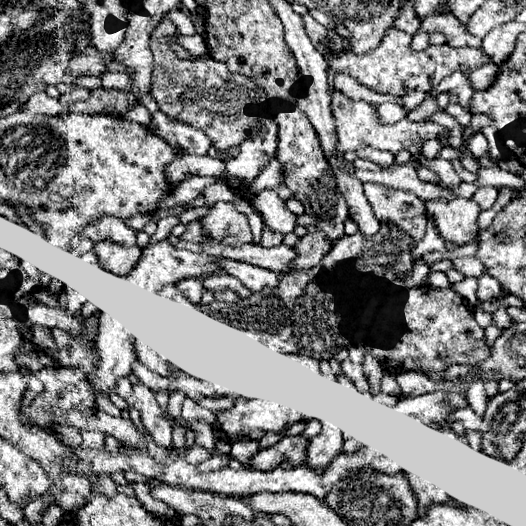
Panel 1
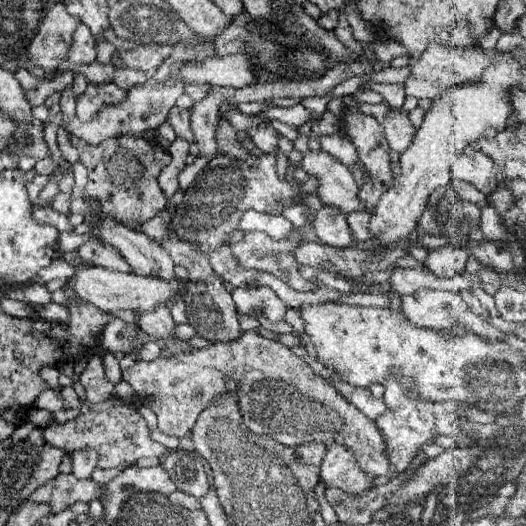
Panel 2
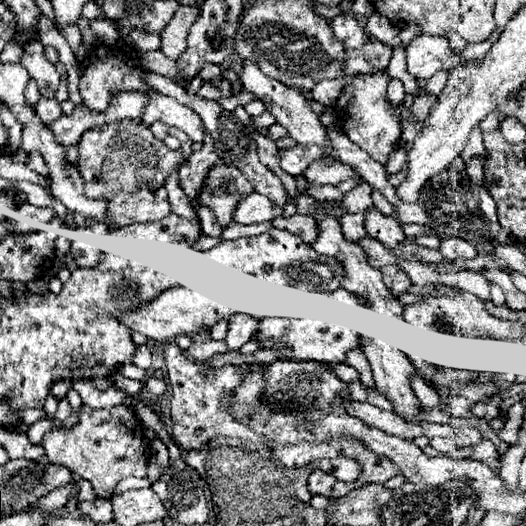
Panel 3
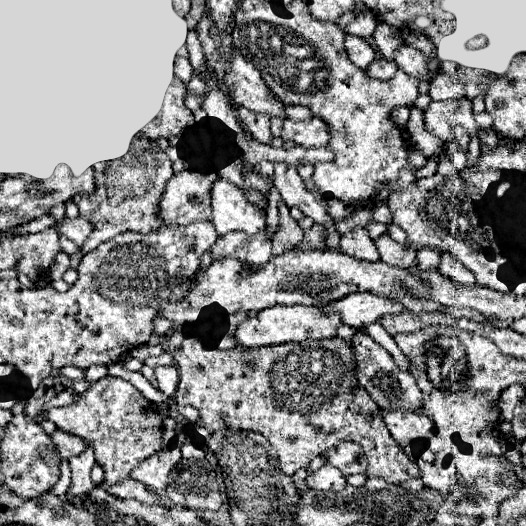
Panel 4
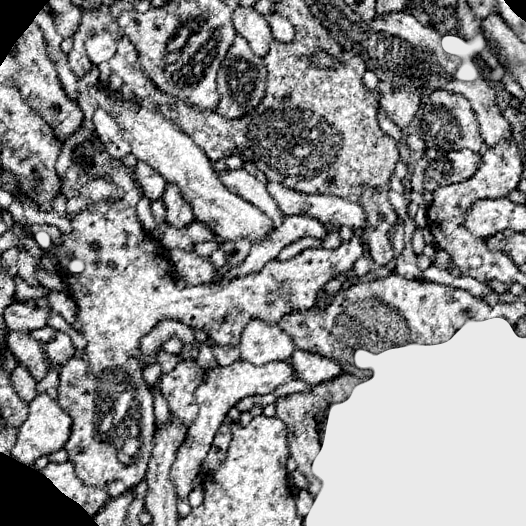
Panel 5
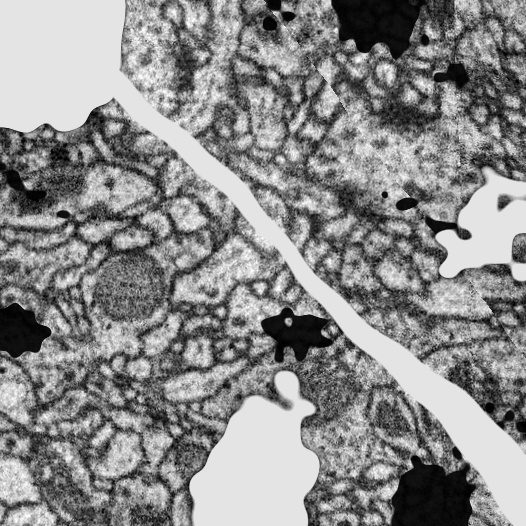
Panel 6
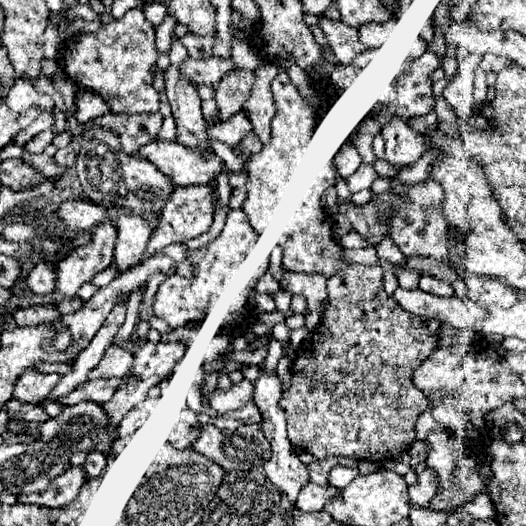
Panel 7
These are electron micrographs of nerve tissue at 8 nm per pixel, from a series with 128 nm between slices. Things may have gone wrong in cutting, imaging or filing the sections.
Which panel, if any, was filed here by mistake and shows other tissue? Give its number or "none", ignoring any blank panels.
none

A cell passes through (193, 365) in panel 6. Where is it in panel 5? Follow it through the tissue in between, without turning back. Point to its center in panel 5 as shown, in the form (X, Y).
(118, 274)

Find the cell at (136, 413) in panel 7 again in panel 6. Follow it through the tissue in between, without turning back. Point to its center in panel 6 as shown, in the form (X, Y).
(125, 453)

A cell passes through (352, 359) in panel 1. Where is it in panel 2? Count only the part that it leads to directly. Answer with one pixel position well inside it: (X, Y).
(179, 119)

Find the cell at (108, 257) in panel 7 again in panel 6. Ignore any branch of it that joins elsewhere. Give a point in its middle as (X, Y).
(132, 239)

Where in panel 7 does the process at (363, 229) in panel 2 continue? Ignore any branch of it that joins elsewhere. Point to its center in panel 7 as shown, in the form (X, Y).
(436, 287)

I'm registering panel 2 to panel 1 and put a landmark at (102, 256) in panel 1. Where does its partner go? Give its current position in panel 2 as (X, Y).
(431, 272)

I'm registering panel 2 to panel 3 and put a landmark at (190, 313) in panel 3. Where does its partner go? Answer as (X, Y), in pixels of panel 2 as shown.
(195, 294)

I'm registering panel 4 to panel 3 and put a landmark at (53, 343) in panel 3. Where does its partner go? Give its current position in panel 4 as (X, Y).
(55, 334)

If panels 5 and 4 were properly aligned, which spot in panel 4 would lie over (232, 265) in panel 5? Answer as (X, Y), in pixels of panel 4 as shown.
(286, 242)

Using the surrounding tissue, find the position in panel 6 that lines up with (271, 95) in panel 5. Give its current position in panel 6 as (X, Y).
(356, 416)

